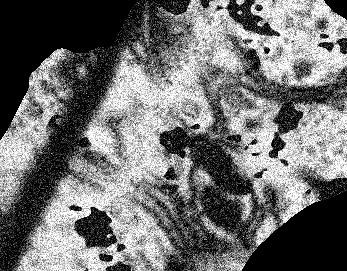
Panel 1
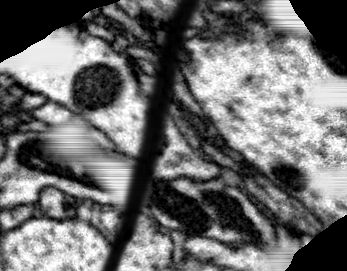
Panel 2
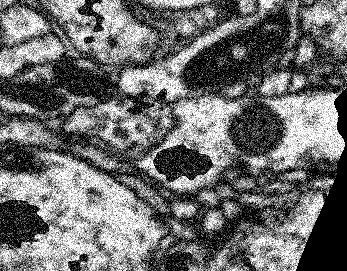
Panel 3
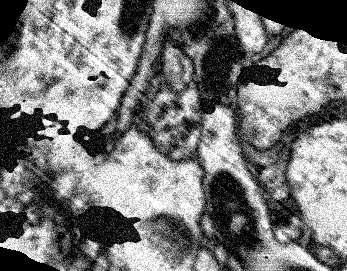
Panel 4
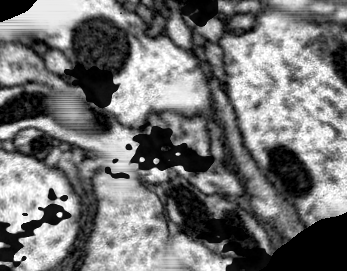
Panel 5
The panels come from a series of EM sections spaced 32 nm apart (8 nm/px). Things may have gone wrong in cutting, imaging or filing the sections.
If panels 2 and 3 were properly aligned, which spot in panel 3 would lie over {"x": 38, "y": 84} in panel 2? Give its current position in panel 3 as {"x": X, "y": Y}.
{"x": 307, "y": 100}

